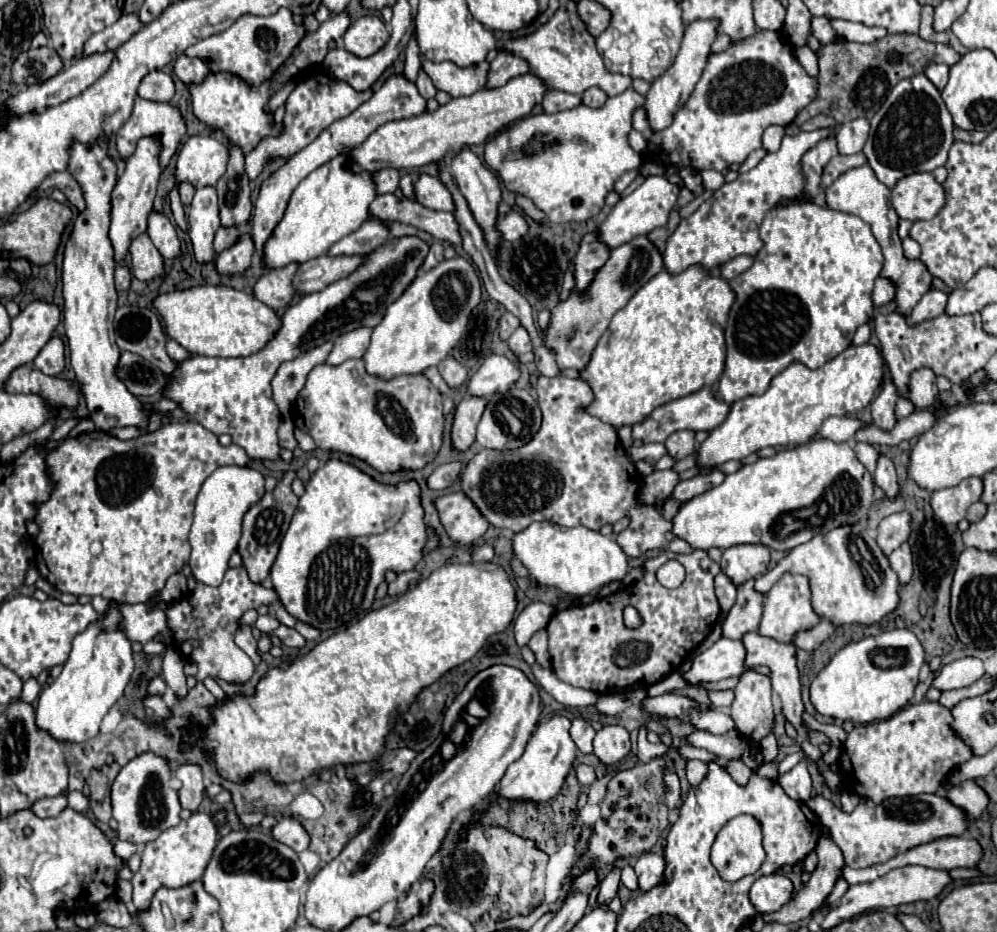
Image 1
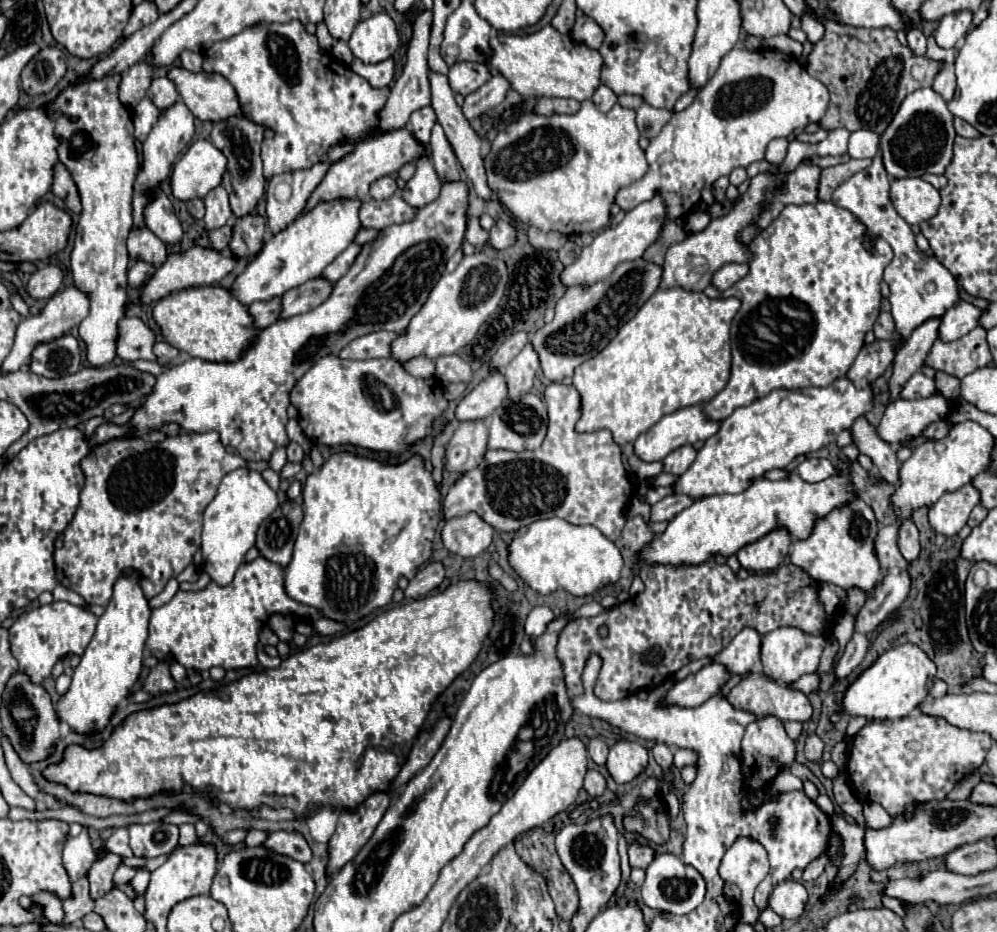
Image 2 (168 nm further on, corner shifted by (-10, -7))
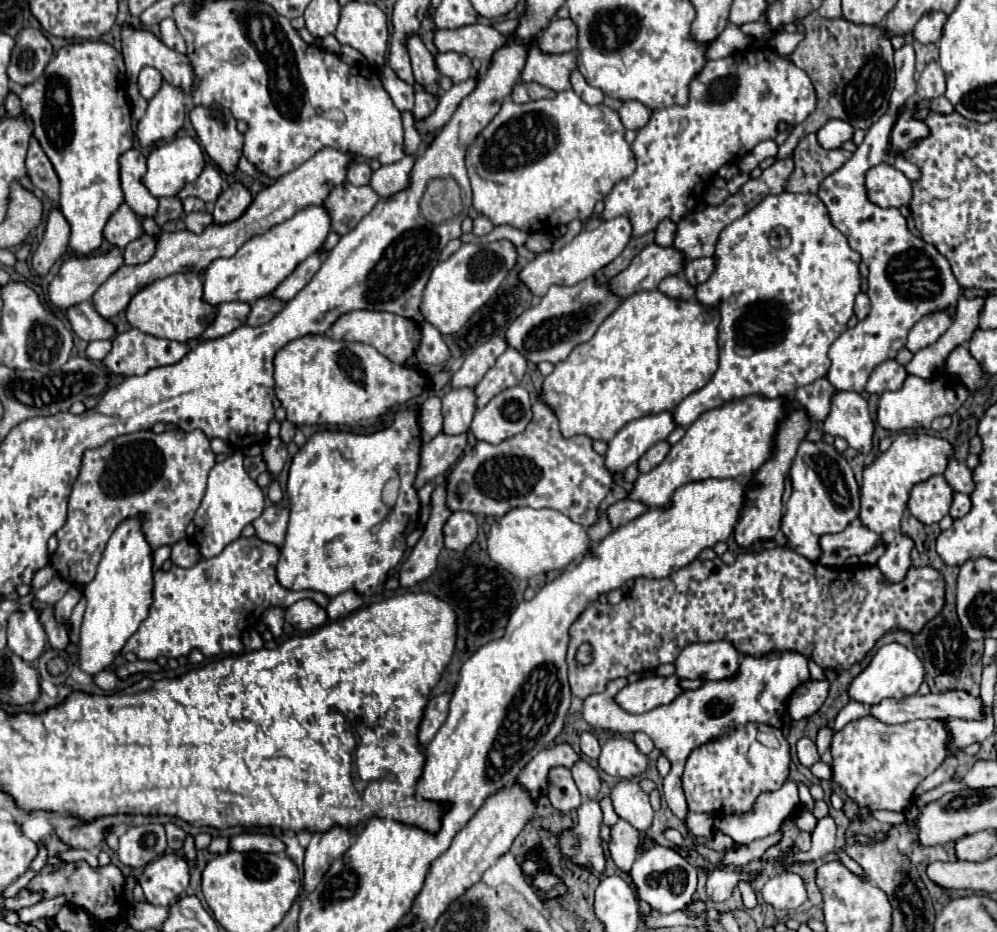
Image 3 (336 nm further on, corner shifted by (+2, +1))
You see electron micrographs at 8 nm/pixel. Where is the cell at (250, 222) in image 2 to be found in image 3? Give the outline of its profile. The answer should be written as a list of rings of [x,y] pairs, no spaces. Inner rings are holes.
[[[232,183],[226,191],[220,193],[216,207],[214,207],[214,223],[216,225],[226,225],[230,221],[236,221],[238,217],[242,217],[242,213],[250,207],[252,197],[248,193],[246,187],[242,187],[240,183]]]

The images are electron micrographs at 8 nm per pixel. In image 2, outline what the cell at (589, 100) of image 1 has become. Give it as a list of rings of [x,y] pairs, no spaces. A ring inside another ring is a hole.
[[[598,85],[598,89],[594,91],[592,101],[596,103],[596,107],[598,107],[602,113],[606,113],[606,111],[610,111],[610,109],[616,105],[618,97],[616,97],[616,95],[614,95],[614,91],[612,91],[612,89],[608,89],[606,85]]]

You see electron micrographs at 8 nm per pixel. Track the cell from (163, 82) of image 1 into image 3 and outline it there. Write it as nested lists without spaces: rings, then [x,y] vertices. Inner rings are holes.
[[[144,67],[138,77],[138,87],[140,87],[140,93],[144,99],[152,99],[158,93],[158,89],[162,87],[160,71],[154,67]]]

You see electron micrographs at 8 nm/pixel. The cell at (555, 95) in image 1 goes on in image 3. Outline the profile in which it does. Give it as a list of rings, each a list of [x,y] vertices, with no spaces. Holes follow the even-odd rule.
[[[518,83],[512,91],[514,103],[526,103],[526,101],[538,101],[538,99],[550,99],[550,97],[556,97],[556,93],[538,83]]]

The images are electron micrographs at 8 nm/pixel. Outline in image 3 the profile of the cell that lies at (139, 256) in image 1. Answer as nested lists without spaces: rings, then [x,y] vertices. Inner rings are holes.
[[[122,203],[118,207],[118,211],[110,217],[110,221],[108,221],[106,229],[104,229],[106,241],[116,245],[118,249],[124,249],[130,241],[134,241],[134,239],[138,239],[142,235],[144,235],[142,223],[126,203]]]

